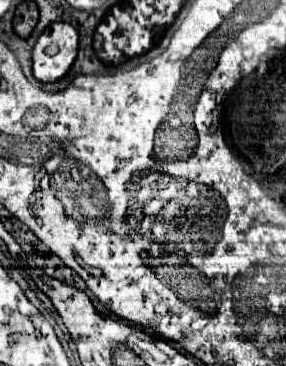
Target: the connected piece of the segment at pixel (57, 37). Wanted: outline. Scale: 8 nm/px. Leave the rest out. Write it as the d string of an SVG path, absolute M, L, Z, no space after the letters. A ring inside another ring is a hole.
M55 22L39 36L33 48L33 76L39 82L59 82L77 58L79 34L67 22Z

